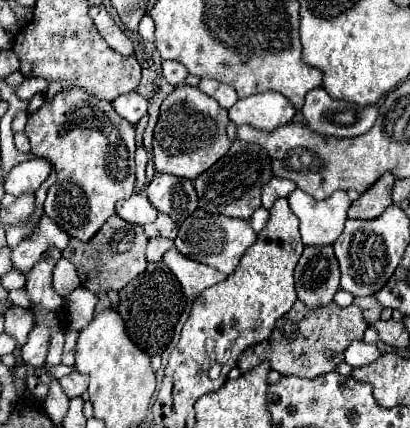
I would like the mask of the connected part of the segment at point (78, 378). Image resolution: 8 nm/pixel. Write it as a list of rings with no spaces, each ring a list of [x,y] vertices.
[[[78,371],[70,373],[68,377],[60,379],[60,385],[64,389],[64,393],[72,399],[72,397],[80,397],[86,389],[88,389],[88,375],[82,375]]]

